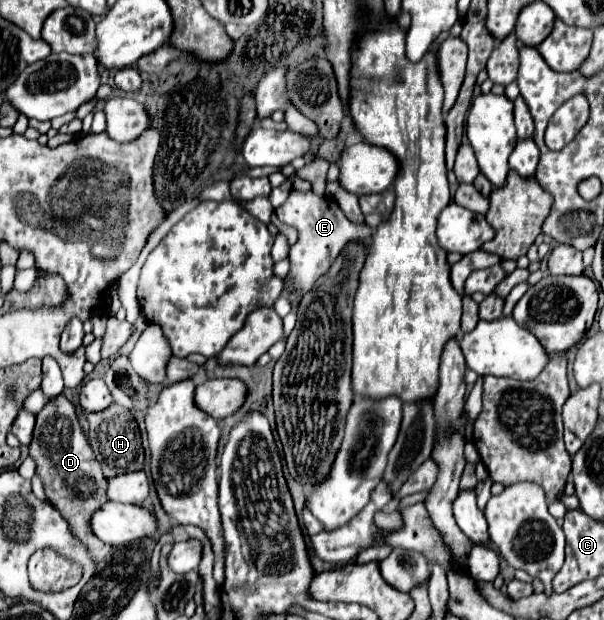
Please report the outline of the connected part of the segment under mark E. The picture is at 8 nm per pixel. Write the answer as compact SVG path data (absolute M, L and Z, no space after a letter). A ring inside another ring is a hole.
M291 189L287 201L275 209L275 215L283 225L297 229L299 239L295 245L291 245L291 253L289 253L289 261L291 261L289 275L295 277L303 293L307 293L315 285L315 281L323 273L327 273L327 269L331 267L331 263L335 261L335 257L339 255L339 251L345 247L349 239L369 239L371 237L371 229L367 225L351 223L343 215L341 207L331 197L317 195L313 191Z

